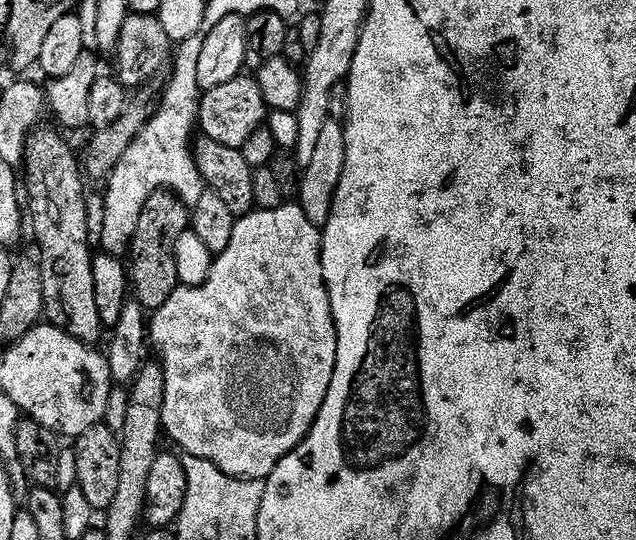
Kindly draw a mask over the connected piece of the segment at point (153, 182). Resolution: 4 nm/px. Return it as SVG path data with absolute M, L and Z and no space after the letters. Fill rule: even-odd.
M203 35L179 41L174 52L176 69L173 70L172 77L167 77L158 107L138 134L138 138L130 142L118 166L107 177L108 197L104 200L104 225L100 228L100 244L105 253L120 254L123 253L123 248L125 251L131 245L138 214L155 192L175 192L185 204L194 206L206 190L190 147L193 143L192 128L194 132L200 119L202 89L198 82L198 58L202 55L203 45Z

